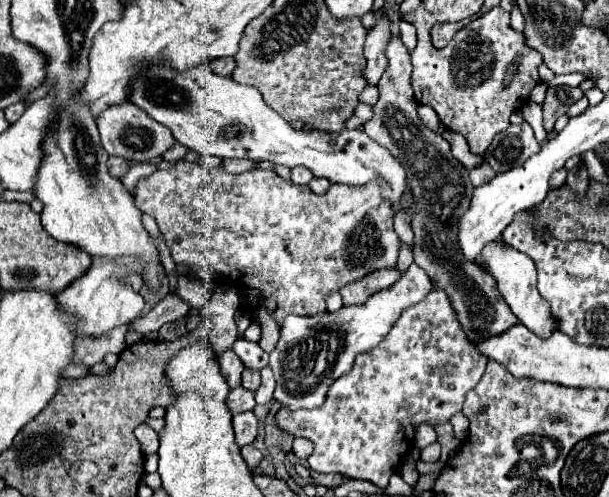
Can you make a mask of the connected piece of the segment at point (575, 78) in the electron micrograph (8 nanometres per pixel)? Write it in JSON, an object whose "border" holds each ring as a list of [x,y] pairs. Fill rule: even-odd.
{"border":[[[571,73],[571,75],[555,75],[553,81],[549,81],[547,85],[571,85],[571,87],[579,87],[579,83],[585,79],[585,75],[581,73]]]}

